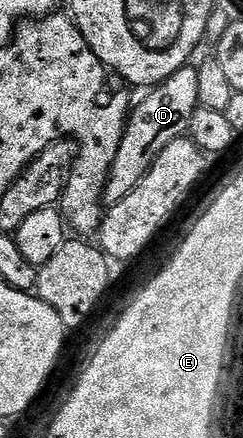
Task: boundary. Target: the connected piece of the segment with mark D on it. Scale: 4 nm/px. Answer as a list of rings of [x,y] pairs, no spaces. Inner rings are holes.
[[[188,64],[177,68],[173,76],[169,76],[158,86],[150,87],[143,99],[138,99],[137,105],[132,109],[126,126],[123,127],[123,139],[121,148],[117,148],[117,160],[113,160],[113,168],[109,172],[109,180],[103,189],[103,205],[110,208],[121,204],[141,180],[153,168],[157,156],[173,144],[173,140],[184,137],[190,128],[190,120],[193,114],[200,107],[197,96],[198,81],[197,69],[194,65]]]

